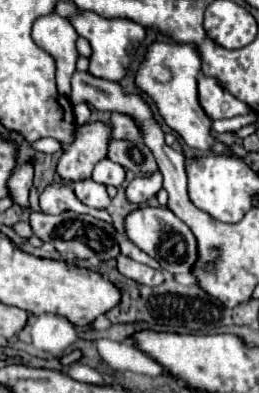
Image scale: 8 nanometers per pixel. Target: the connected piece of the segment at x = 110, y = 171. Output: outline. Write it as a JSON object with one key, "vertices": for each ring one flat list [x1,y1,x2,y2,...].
{"vertices":[[105,158,105,160,95,164,93,180,101,182,105,186,119,186,125,180,125,168,115,164,115,162,111,162,109,158]]}

